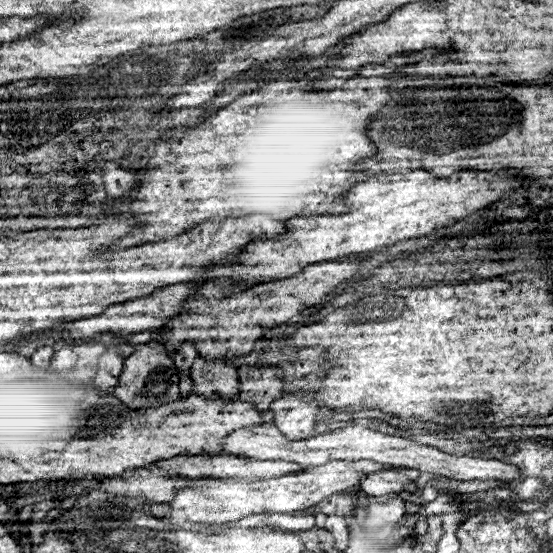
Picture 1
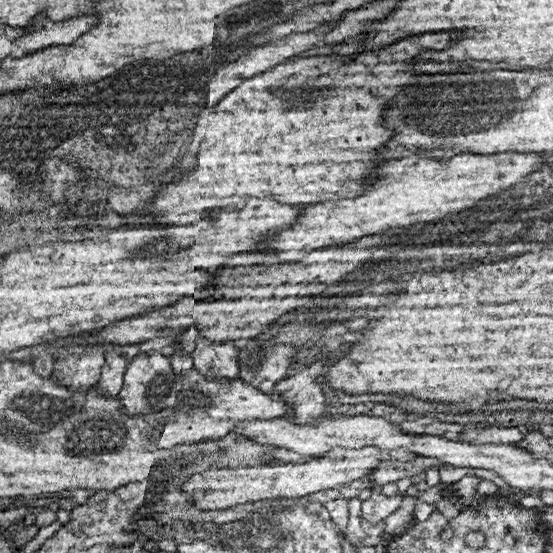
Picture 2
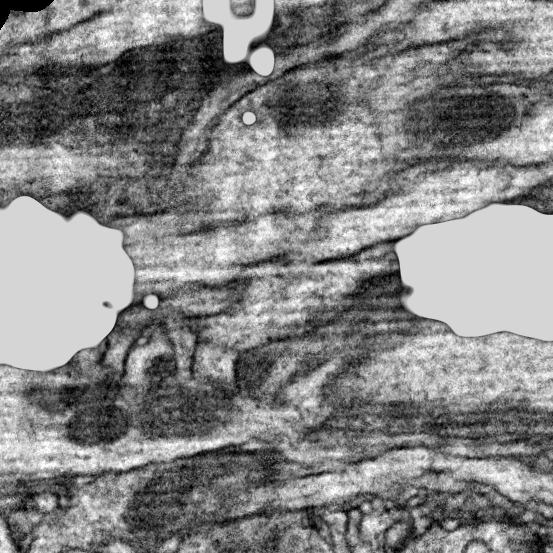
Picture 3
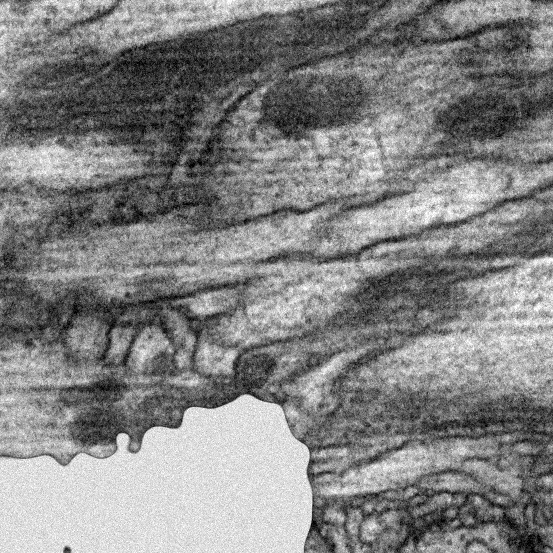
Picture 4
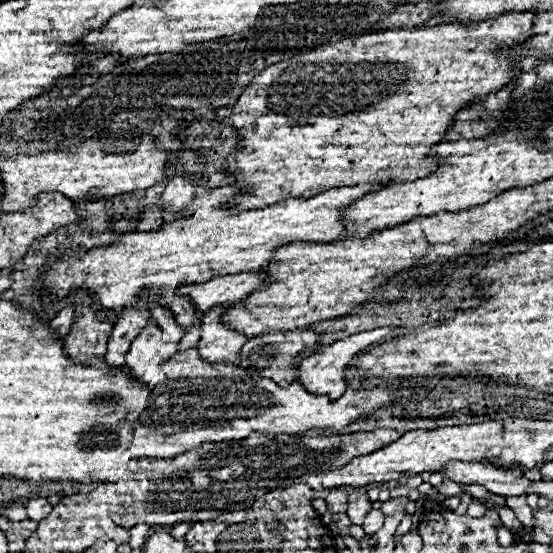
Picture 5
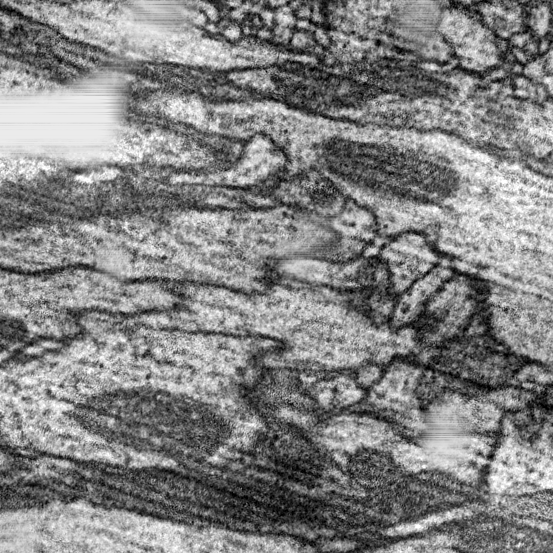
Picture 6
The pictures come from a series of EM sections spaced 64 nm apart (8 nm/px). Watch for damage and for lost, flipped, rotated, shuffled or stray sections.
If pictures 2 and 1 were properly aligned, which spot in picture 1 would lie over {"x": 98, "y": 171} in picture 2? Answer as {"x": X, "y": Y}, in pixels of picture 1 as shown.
{"x": 99, "y": 157}

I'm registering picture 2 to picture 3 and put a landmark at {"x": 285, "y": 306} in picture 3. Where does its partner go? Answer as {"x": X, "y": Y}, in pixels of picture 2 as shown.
{"x": 286, "y": 292}

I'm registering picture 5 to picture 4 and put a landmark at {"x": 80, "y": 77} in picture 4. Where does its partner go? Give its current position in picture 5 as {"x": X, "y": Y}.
{"x": 77, "y": 88}

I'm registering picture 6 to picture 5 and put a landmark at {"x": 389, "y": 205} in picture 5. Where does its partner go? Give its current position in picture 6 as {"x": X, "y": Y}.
{"x": 153, "y": 296}

